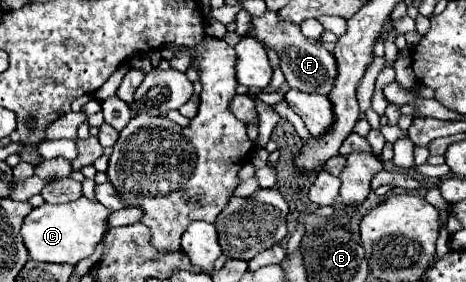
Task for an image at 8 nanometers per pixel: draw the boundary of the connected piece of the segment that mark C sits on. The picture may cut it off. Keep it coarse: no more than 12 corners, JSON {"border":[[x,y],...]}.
{"border":[[85,196],[33,208],[29,256],[75,266],[109,230],[111,210]]}

